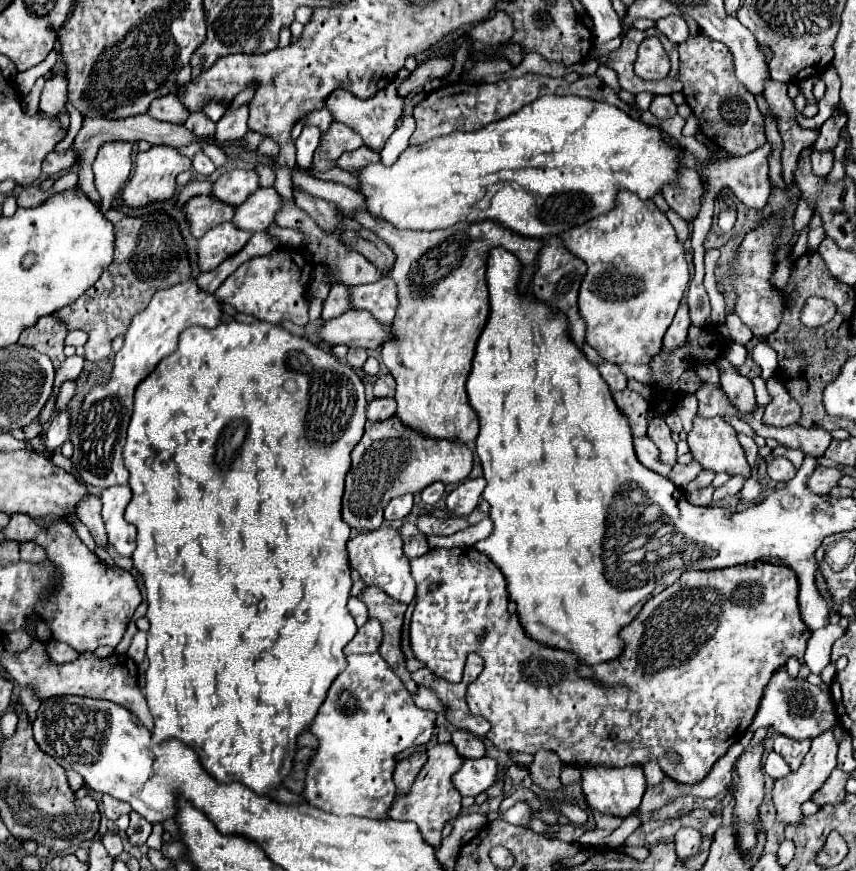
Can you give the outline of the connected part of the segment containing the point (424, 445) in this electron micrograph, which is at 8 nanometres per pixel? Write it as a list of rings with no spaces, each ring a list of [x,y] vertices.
[[[397,416],[383,422],[367,422],[365,434],[361,442],[353,448],[351,458],[353,464],[345,478],[341,516],[351,528],[361,528],[361,530],[377,530],[383,522],[385,506],[395,496],[407,492],[417,494],[433,482],[457,484],[469,476],[473,466],[471,452],[465,444],[425,438],[419,432],[413,432],[407,426],[403,426],[401,420],[397,420]]]

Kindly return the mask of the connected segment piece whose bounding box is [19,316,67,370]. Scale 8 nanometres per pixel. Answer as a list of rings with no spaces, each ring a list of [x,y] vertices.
[[[43,316],[41,320],[37,320],[37,324],[33,328],[25,328],[21,332],[19,344],[31,346],[31,348],[51,356],[55,370],[59,370],[59,366],[65,362],[65,354],[63,354],[65,334],[67,334],[65,324],[61,324],[53,316]]]

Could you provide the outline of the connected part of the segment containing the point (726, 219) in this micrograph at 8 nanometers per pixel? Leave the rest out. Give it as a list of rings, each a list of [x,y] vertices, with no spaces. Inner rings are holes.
[[[725,208],[725,210],[721,210],[721,214],[719,214],[719,228],[721,228],[723,232],[731,232],[733,226],[735,226],[735,220],[737,220],[735,210],[733,210],[733,208]]]

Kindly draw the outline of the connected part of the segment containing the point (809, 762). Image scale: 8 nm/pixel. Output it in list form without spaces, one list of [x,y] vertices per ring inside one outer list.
[[[829,728],[825,732],[821,732],[821,736],[813,738],[811,742],[811,750],[807,752],[805,760],[801,762],[799,770],[791,772],[787,778],[781,778],[781,780],[775,780],[775,788],[773,788],[773,802],[775,802],[775,808],[777,808],[777,814],[779,814],[779,820],[783,824],[795,824],[797,820],[801,820],[801,804],[805,800],[811,800],[811,794],[815,790],[821,788],[821,784],[829,778],[831,770],[835,768],[835,754],[837,754],[837,742],[835,742],[835,734],[833,734],[835,728]]]

